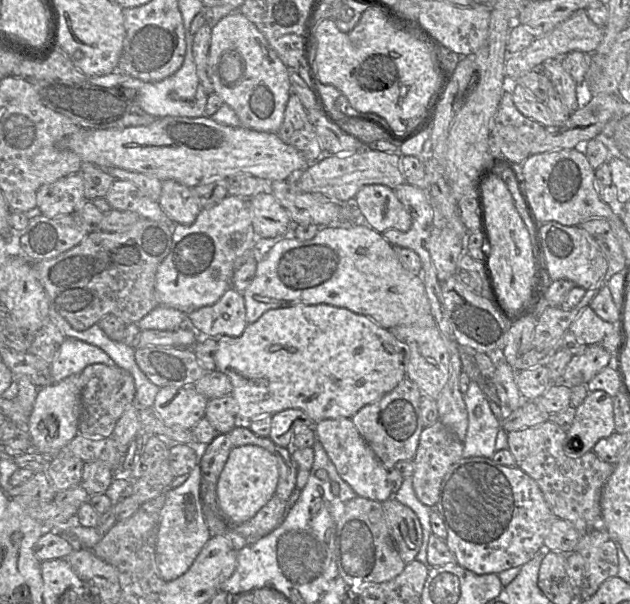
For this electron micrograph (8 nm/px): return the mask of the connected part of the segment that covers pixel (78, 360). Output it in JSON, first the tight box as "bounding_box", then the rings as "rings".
{"bounding_box":[49,338,115,384],"rings":[[[66,338],[49,364],[52,384],[70,375],[80,374],[85,367],[92,364],[115,365],[102,349],[76,338]]]}

